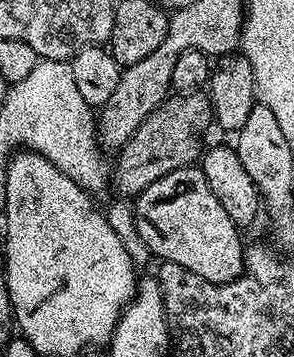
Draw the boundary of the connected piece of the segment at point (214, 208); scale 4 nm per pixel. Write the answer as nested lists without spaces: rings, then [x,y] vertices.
[[[197,166],[181,167],[152,181],[132,206],[136,229],[155,260],[184,265],[184,269],[213,283],[230,283],[242,274],[244,242],[238,236],[240,228],[224,213]]]

